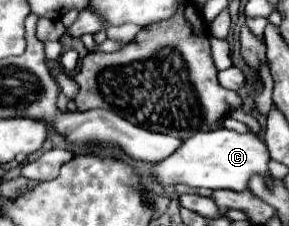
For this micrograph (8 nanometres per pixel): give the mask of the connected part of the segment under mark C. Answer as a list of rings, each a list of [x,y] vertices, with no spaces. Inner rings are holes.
[[[219,128],[213,132],[201,132],[193,138],[185,140],[183,146],[173,152],[165,162],[155,164],[155,176],[161,184],[187,184],[193,188],[209,188],[209,190],[233,190],[233,192],[247,192],[249,180],[259,174],[265,178],[267,186],[271,186],[271,172],[269,172],[269,150],[265,142],[261,142],[253,132],[237,134],[227,128]]]

